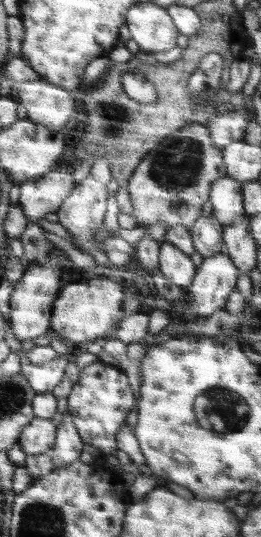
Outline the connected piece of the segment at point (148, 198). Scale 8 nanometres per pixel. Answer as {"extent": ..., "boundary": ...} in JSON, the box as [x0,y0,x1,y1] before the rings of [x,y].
{"extent":[127,123,226,229],"boundary":[[[192,123],[164,138],[160,145],[144,157],[127,184],[130,202],[132,202],[131,215],[136,218],[137,229],[150,226],[150,224],[158,224],[158,222],[165,224],[168,229],[180,224],[191,229],[201,217],[204,202],[209,200],[211,186],[215,180],[226,175],[225,170],[222,151],[212,146],[209,128],[206,125]]]}

